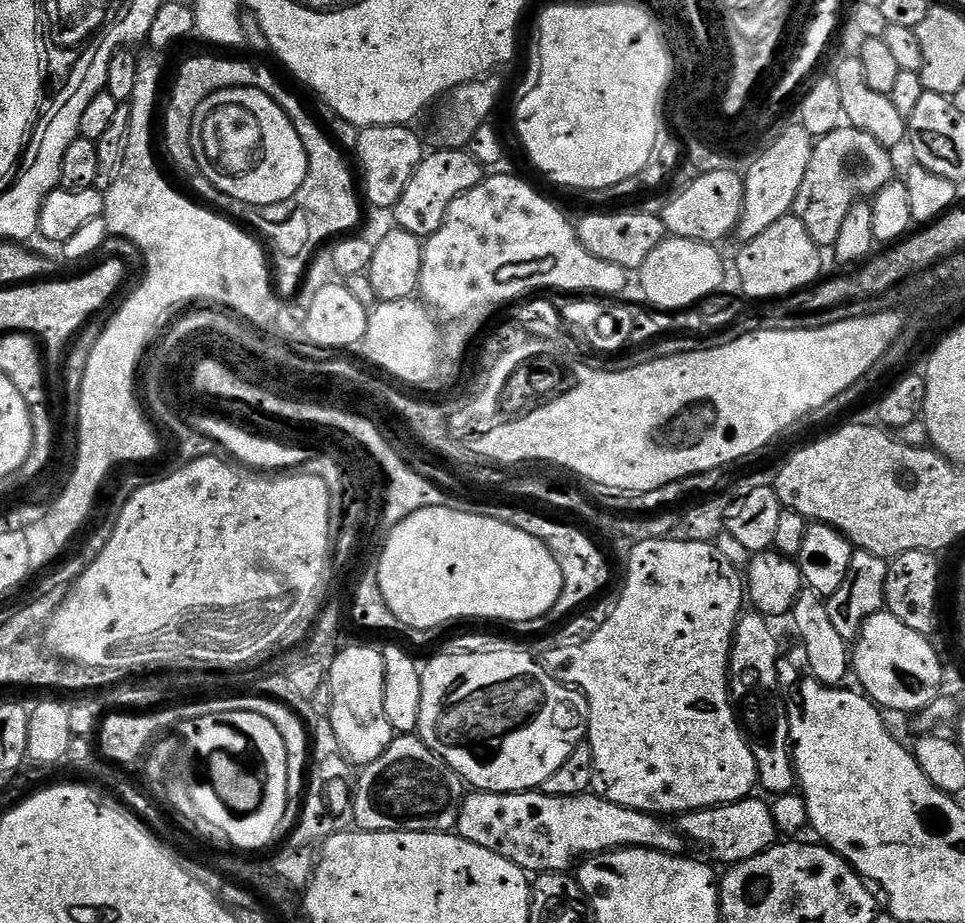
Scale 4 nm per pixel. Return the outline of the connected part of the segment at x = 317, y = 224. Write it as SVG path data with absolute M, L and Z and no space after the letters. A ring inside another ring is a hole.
M284 87L284 100L276 100L276 105L291 118L302 146L308 150L308 176L292 196L304 206L304 222L308 224L308 248L315 253L327 236L353 231L357 227L352 221L352 204L362 204L358 184L352 181L352 172L343 154L335 148L333 137L324 128L320 128L319 122L308 113L308 104L291 87ZM292 104L296 104L296 112L292 112ZM312 140L324 140L324 144L308 148Z

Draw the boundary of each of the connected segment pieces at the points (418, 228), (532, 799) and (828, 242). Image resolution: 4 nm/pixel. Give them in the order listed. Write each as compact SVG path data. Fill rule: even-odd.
M432 150L425 155L424 160L412 176L412 181L406 186L406 190L402 194L402 198L398 198L394 209L396 215L395 227L402 232L409 232L421 238L427 238L434 231L434 220L432 224L432 204L441 204L447 206L452 203L455 196L460 196L466 190L470 190L474 186L478 186L480 181L486 175L485 165L481 164L471 151L468 150Z
M472 790L465 795L464 805L460 807L460 823L458 825L459 835L465 840L474 842L478 846L486 846L486 850L494 850L494 854L502 854L510 862L514 862L529 874L564 874L569 870L575 869L585 858L599 856L602 852L614 852L617 848L653 848L656 852L667 852L669 854L680 854L685 851L686 841L675 827L663 824L659 815L651 812L639 812L630 810L626 806L618 806L614 802L605 800L603 795L585 794L583 796L547 796L543 790L533 790L530 792L482 792Z
M841 126L835 128L829 136L821 136L815 141L812 151L812 161L806 170L806 178L798 192L798 198L794 205L794 214L806 226L810 238L820 245L821 249L828 250L836 243L843 223L846 222L846 214L861 203L863 196L875 197L877 192L893 183L896 172L896 164L892 161L893 153L878 143L870 134L866 134L860 128Z

